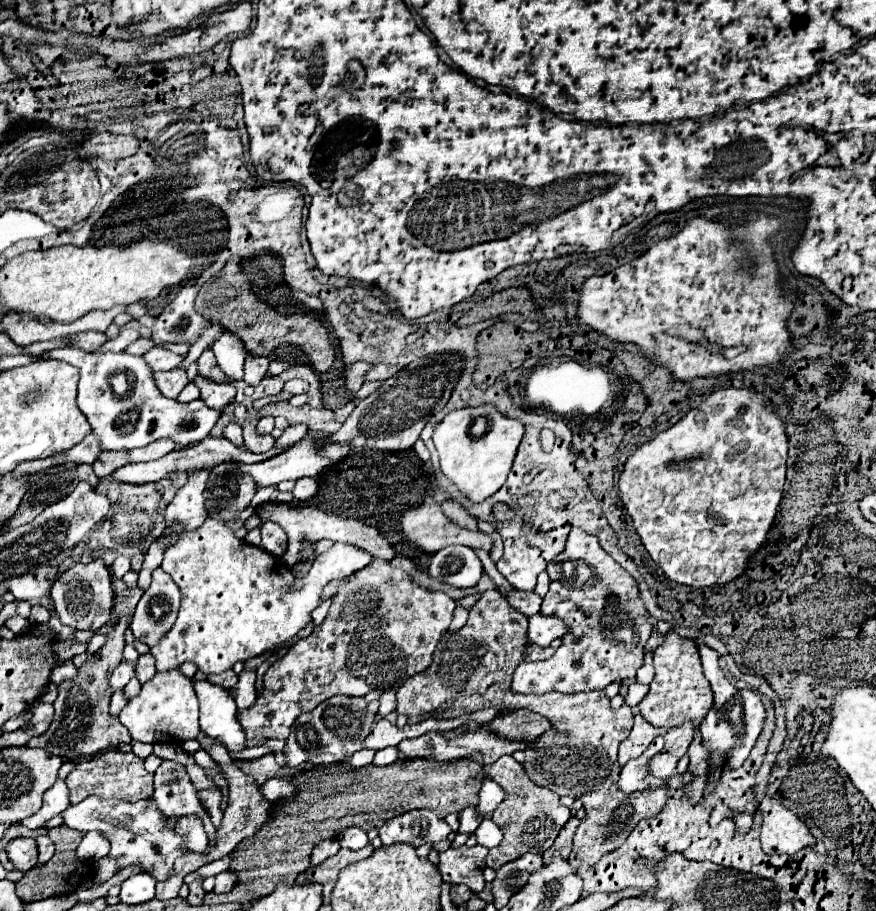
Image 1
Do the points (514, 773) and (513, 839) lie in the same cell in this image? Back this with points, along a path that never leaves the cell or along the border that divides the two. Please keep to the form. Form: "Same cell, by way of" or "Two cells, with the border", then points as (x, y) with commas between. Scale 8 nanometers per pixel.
Same cell, by way of (530, 800)

